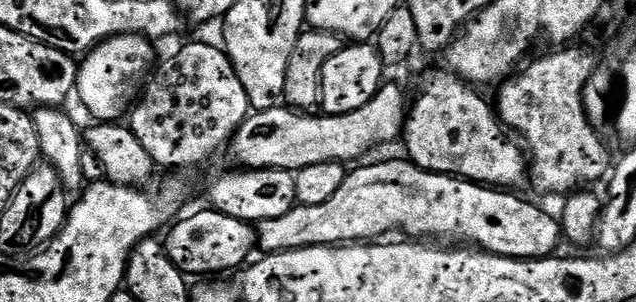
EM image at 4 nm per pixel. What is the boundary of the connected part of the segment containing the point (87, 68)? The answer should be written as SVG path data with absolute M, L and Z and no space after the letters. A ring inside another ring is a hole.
M116 35L82 56L78 64L77 99L79 95L92 120L114 123L132 110L157 63L151 47L154 47L152 40L144 39L142 35Z

